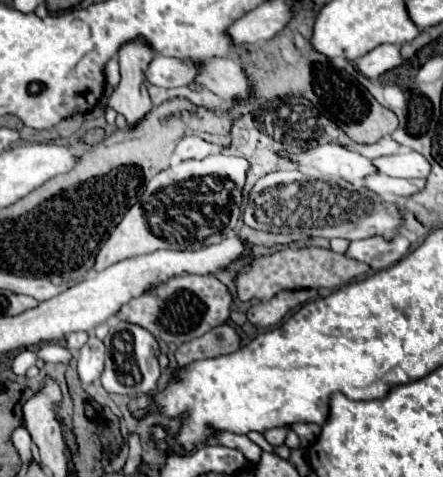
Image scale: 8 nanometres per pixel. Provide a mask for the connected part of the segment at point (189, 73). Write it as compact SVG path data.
M156 56L146 72L146 82L154 86L164 86L164 88L176 88L176 86L188 86L194 76L196 76L196 64L192 60L180 60L180 58L166 58L166 56Z

